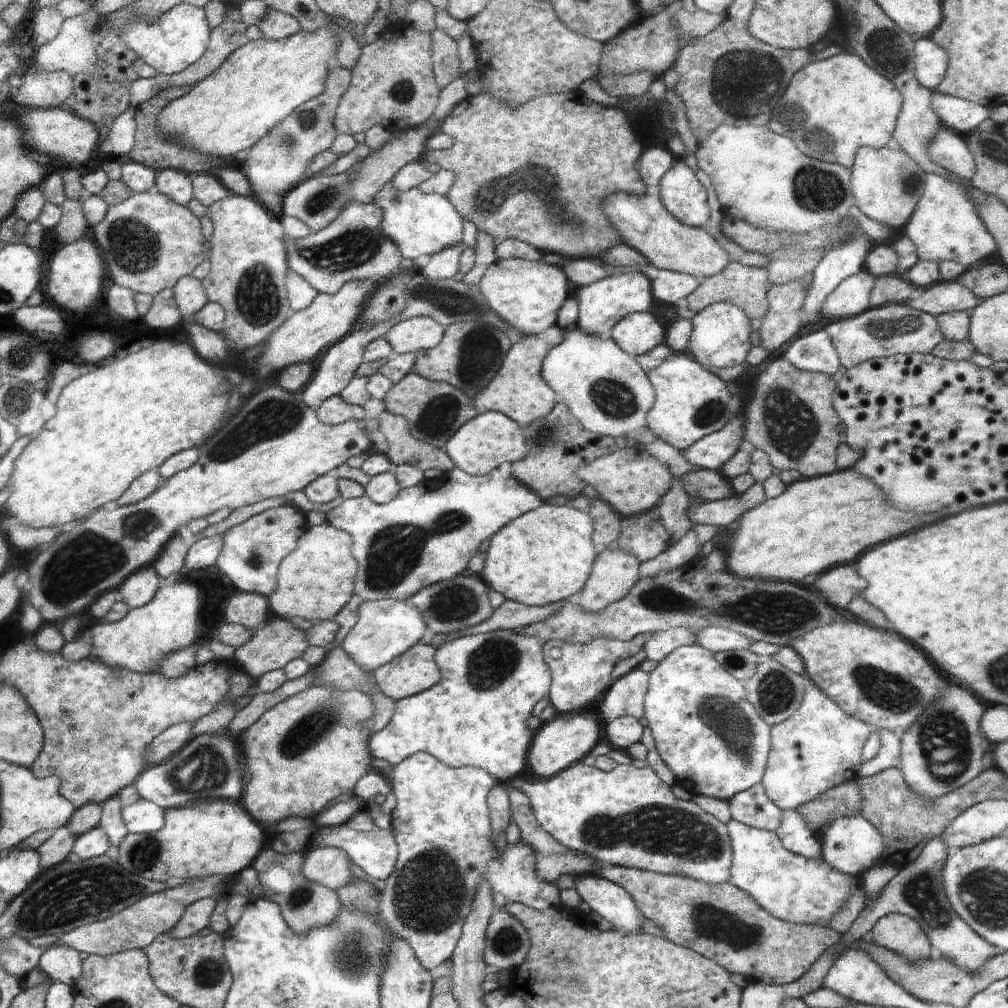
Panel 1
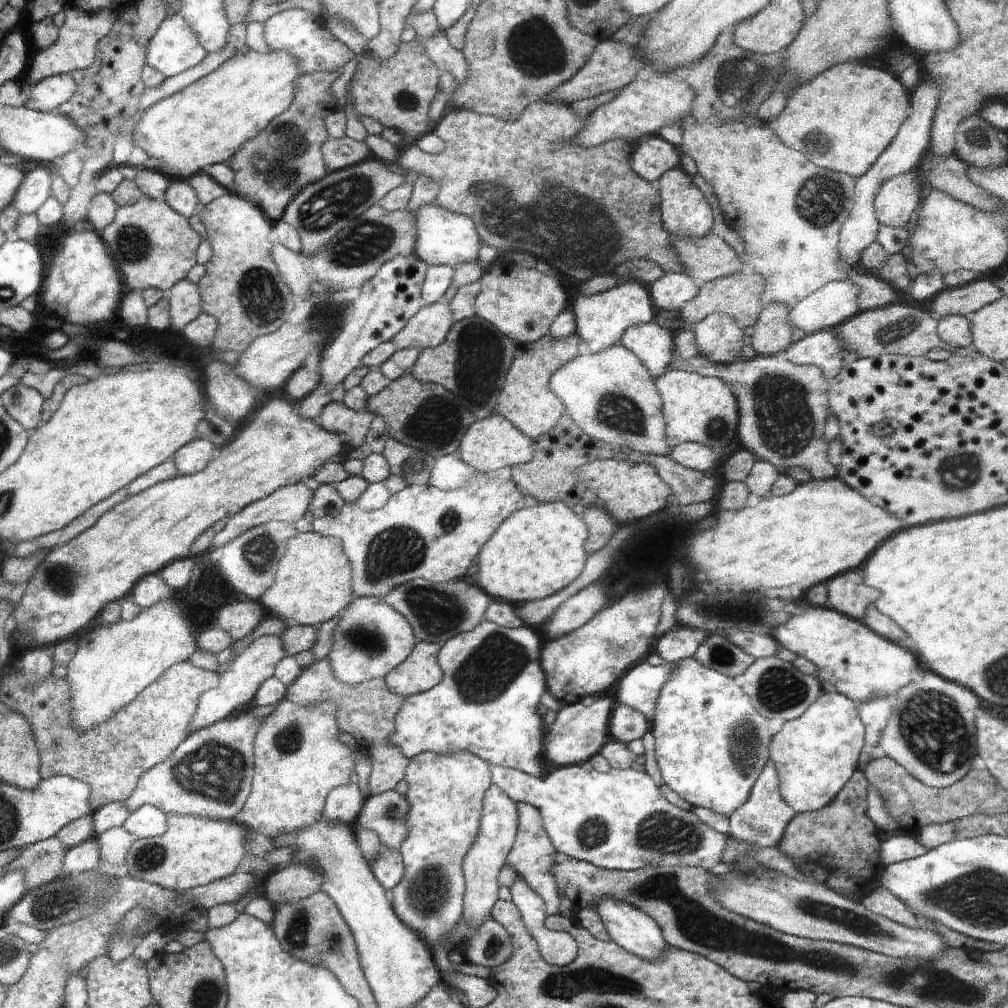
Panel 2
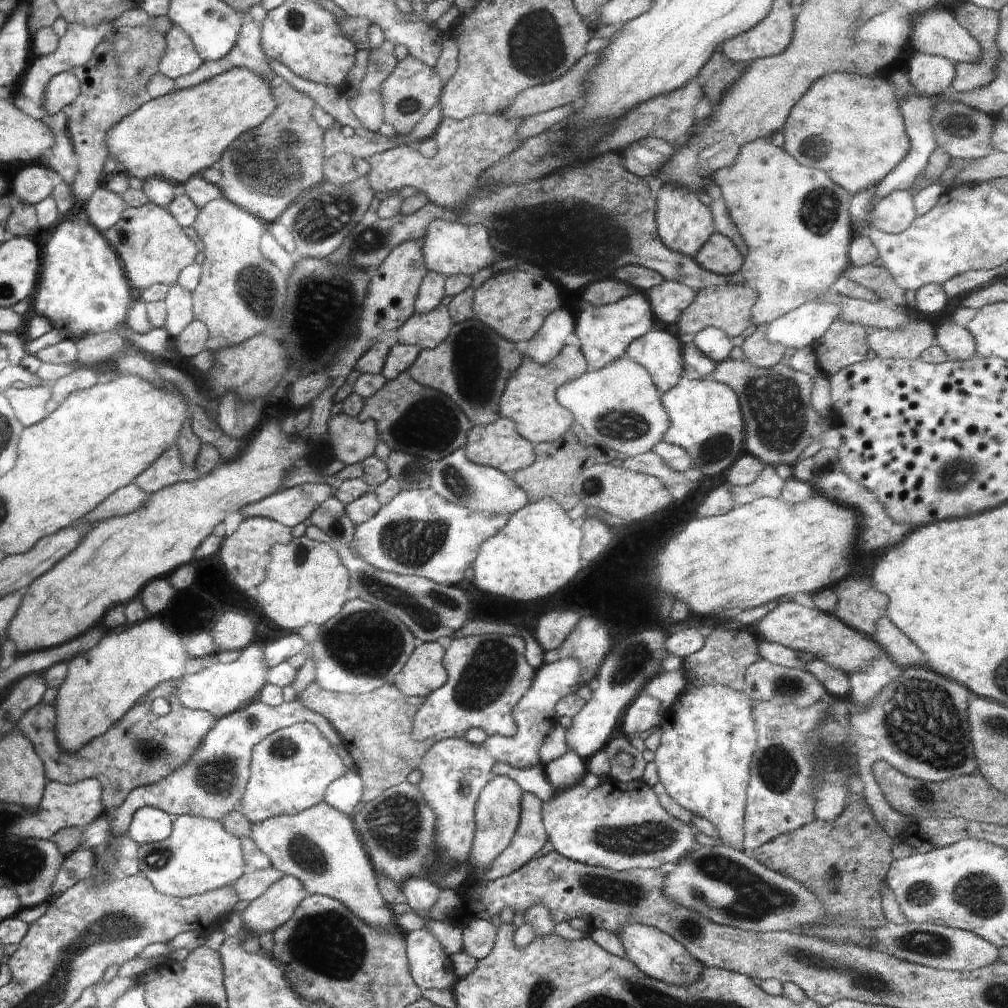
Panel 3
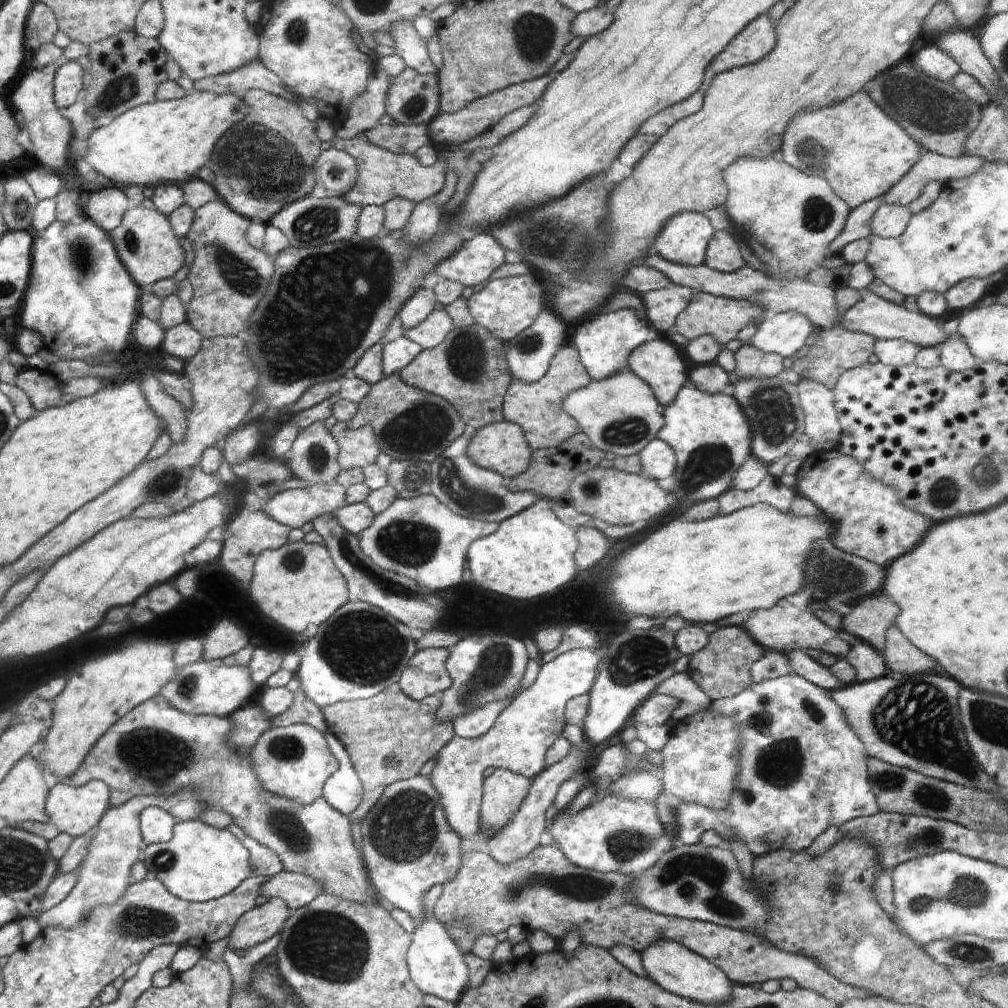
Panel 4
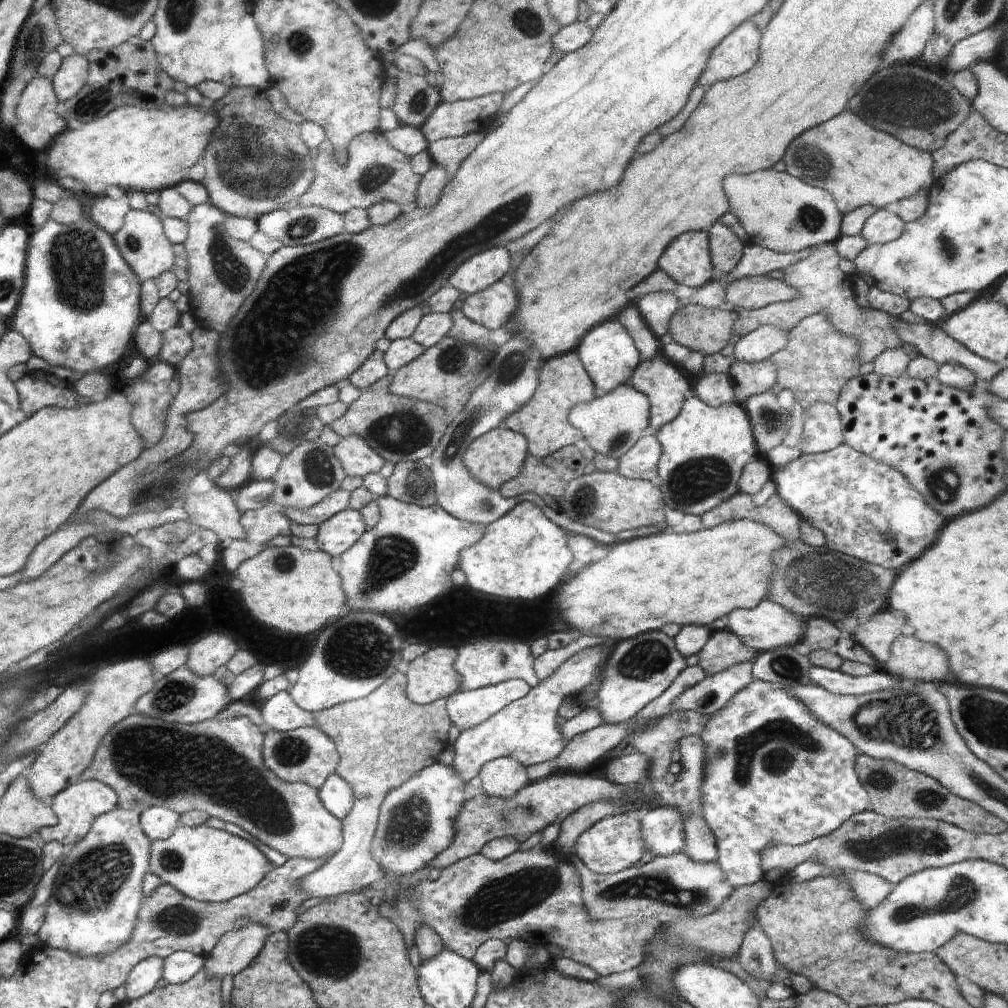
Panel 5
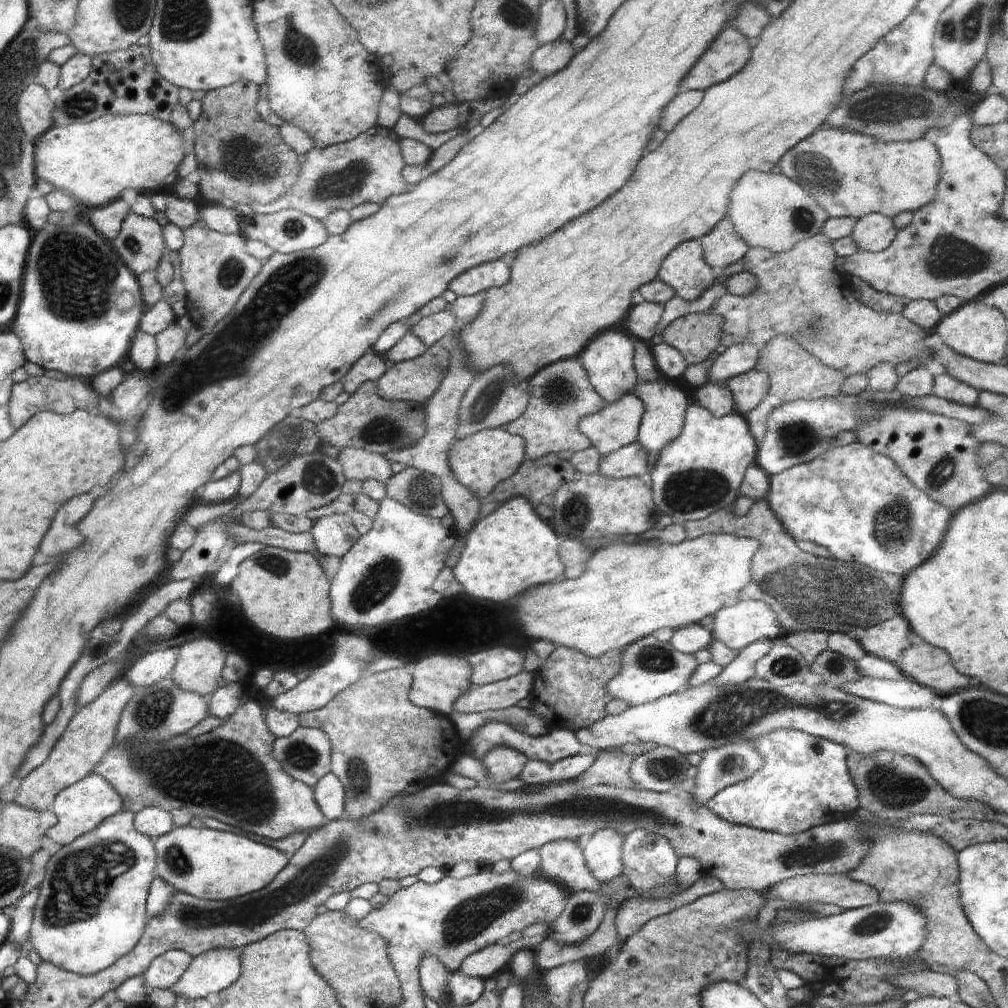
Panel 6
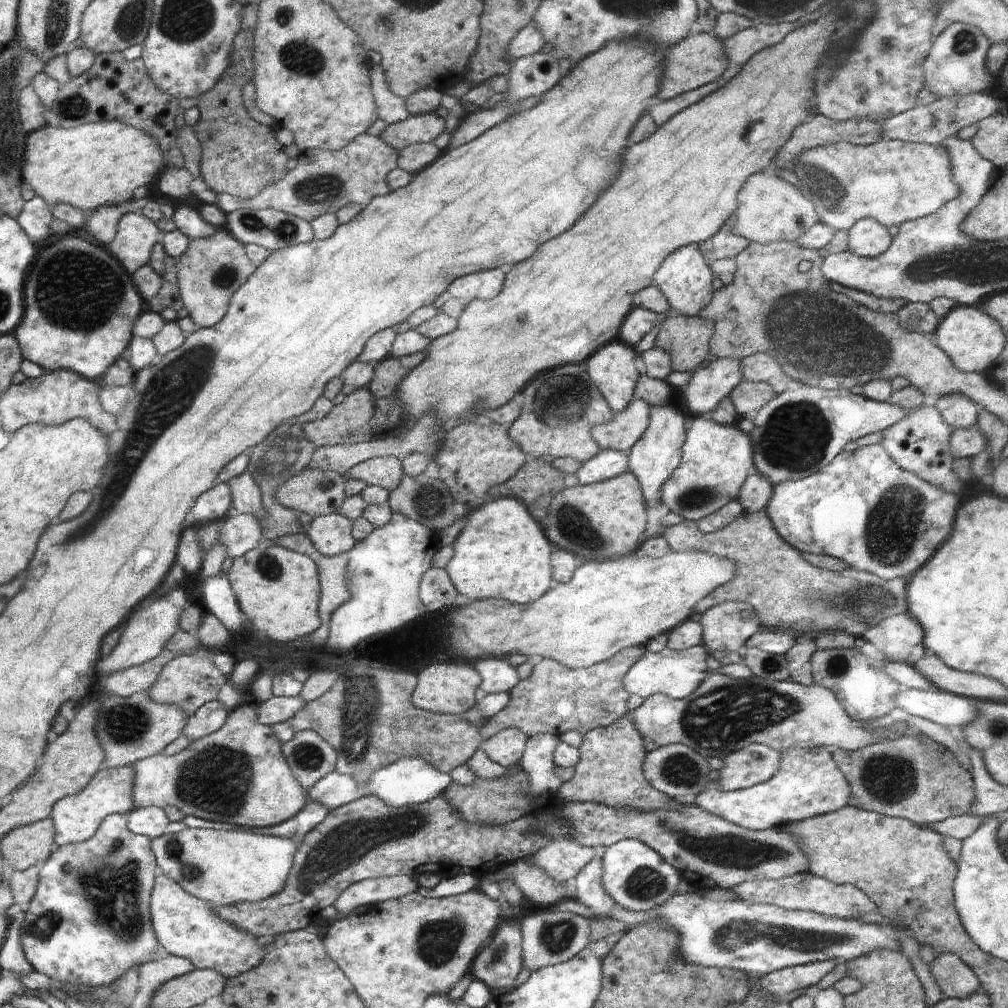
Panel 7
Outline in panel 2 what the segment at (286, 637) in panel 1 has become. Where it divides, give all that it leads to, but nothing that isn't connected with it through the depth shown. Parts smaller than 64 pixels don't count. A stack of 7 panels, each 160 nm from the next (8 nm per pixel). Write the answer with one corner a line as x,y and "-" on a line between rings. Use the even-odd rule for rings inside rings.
265,635
255,639
240,655
236,656
229,668
220,672
218,670
218,682
214,688
204,691
197,702
197,712
194,718
194,728
198,730
212,726
214,723
225,719
228,715
241,712
245,704
255,698
261,684
273,676
280,660
287,655
282,647
282,636
-
202,724
202,726
200,726

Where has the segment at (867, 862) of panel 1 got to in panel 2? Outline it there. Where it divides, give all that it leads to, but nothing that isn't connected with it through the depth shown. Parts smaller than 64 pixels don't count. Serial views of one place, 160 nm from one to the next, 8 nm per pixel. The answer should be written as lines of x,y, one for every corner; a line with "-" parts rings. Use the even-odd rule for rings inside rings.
889,835
879,846
880,863
884,866
900,861
913,859
924,854
927,850
914,836

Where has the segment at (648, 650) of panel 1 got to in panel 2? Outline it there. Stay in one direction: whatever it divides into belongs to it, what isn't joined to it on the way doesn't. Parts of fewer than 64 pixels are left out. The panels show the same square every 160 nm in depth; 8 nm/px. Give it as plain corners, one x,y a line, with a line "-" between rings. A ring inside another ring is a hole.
677,625
656,639
652,651
667,663
675,663
693,657
707,635
703,630

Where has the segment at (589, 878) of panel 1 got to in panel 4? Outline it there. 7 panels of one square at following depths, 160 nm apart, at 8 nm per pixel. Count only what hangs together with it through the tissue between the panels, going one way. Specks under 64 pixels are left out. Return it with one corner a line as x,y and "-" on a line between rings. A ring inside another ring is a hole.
655,940
654,944
650,944
644,952
641,952
641,957
647,978
670,994
702,1004
718,1004
730,996
732,982
726,974
706,958
691,952
678,942

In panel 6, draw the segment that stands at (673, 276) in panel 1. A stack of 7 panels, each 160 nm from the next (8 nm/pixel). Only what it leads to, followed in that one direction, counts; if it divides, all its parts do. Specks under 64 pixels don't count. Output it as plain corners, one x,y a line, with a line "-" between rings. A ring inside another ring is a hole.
638,301
634,310
630,312
627,328
632,338
650,344
651,339
656,335
656,326
662,316
662,305
650,304
650,302

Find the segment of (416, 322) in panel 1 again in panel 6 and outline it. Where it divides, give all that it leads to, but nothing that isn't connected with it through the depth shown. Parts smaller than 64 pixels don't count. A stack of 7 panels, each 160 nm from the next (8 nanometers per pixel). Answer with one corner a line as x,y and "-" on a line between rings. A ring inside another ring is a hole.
441,311
432,316
423,317
410,331
425,342
427,349
453,333
457,327
457,318
450,311

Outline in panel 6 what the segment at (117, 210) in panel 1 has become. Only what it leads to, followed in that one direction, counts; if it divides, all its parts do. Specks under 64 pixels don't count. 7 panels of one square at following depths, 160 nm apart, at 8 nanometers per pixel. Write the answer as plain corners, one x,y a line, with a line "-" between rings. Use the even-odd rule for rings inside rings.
129,213
112,243
130,272
143,275
147,271
156,272
160,267
160,258
166,252
163,233
153,218

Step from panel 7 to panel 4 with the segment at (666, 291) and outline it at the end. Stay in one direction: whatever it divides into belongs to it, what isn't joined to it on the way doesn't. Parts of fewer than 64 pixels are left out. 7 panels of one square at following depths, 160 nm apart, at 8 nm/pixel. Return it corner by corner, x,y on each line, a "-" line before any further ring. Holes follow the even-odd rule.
682,212
664,224
650,253
657,253
672,264
698,268
706,260
706,250
714,232
706,214

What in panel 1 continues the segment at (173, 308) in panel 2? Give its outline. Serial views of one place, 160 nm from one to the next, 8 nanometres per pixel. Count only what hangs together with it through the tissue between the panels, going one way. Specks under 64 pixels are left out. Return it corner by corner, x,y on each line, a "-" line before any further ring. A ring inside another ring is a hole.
192,275
178,279
176,288
172,290
176,294
177,307
184,318
190,318
210,301
203,282

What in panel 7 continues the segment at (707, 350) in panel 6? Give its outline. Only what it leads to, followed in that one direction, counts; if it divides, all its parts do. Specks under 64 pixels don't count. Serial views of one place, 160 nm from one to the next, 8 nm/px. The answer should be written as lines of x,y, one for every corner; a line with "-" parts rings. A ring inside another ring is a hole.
674,312
666,313
666,318
662,320
662,326
658,328
654,347
670,354
673,371
694,373
710,353
709,343
714,328
712,320
682,316
682,314

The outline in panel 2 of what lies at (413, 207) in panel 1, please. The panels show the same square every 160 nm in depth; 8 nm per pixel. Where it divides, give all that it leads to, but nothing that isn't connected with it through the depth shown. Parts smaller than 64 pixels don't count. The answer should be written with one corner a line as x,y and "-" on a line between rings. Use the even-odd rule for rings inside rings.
558,101
529,104
518,120
512,122
462,107
448,108
436,130
445,142
444,150
431,155
416,144
411,145
397,162
410,170
407,176
413,180
418,175
426,175
439,184
435,202
420,205
412,212
417,226
414,256
427,265
458,268
476,261
482,239
484,245
496,246
505,252
526,253
548,260
556,270
566,274
566,278
572,276
578,282
596,274
612,274
616,267
634,257
653,260
666,272
683,272
661,221
659,189
633,171
634,151
629,144
622,139
595,147
570,142
577,140
587,120
588,116
577,117
568,104

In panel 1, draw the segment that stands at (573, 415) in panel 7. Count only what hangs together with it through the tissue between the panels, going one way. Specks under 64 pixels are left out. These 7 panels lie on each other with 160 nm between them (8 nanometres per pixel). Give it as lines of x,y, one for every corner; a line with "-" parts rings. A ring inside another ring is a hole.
554,324
542,332
514,339
513,346
509,348
495,378
484,390
473,396
472,403
479,414
488,411
501,412
517,421
522,428
534,419
548,415
560,398
542,378
540,364
550,350
563,342
564,332
558,324

